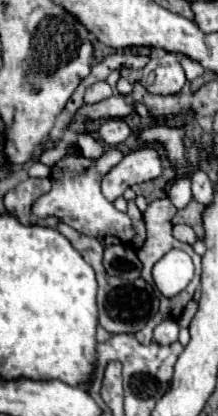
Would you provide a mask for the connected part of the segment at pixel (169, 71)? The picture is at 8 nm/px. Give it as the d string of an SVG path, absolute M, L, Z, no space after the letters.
M157 53L141 69L139 83L151 95L175 95L185 85L185 73L175 53Z

